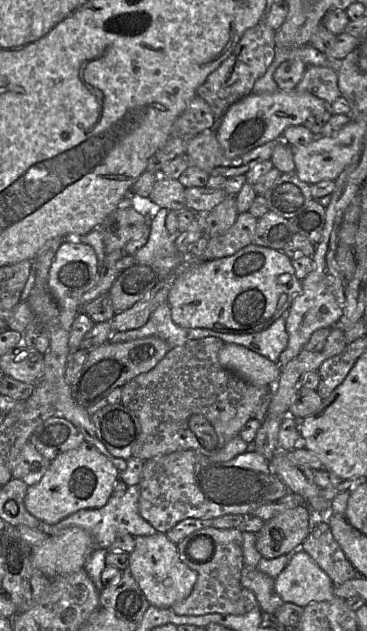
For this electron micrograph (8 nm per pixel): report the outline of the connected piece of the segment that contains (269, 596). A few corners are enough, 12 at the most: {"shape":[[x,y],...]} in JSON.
{"shape":[[244,566],[241,584],[260,609],[274,614],[284,603],[275,579],[256,566]]}

